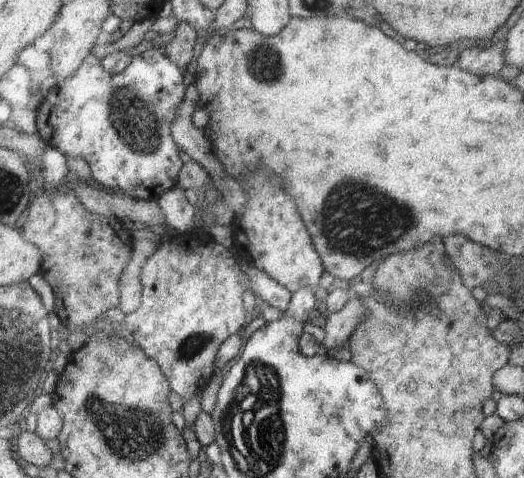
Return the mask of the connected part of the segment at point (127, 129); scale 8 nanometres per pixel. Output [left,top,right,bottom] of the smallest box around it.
[35,49,190,201]

